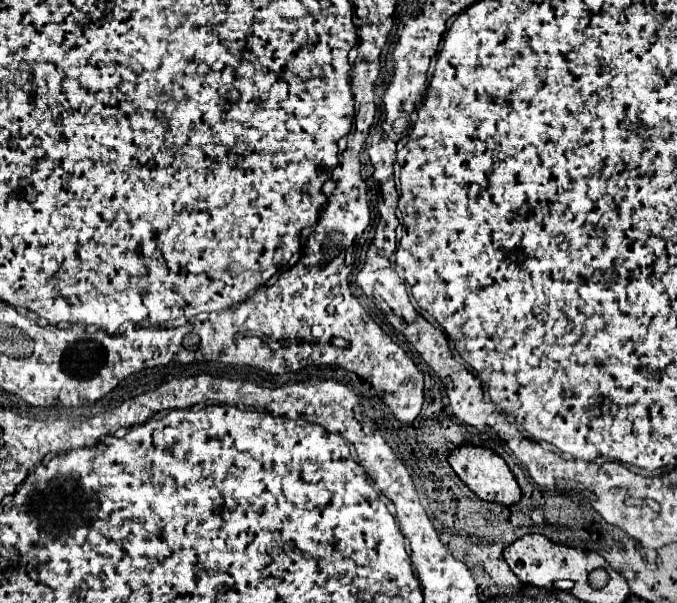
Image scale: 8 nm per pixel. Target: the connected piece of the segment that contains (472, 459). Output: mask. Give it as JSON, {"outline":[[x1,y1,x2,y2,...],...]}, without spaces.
{"outline":[[460,445,456,447,450,455,448,455,448,463,454,469,454,473,484,501,496,501,502,505,514,505,520,501,522,493,520,487,512,475,512,471,508,469,508,465,504,463,502,457,498,457,494,451,486,449,486,447,476,447,476,445]]}

